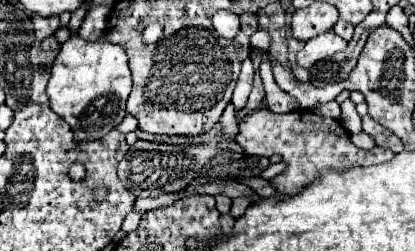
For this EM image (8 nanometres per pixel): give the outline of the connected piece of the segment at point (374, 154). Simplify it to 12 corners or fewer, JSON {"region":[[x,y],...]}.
{"region":[[310,110],[248,114],[238,144],[282,156],[270,180],[280,194],[394,158],[356,148],[340,120]]}

